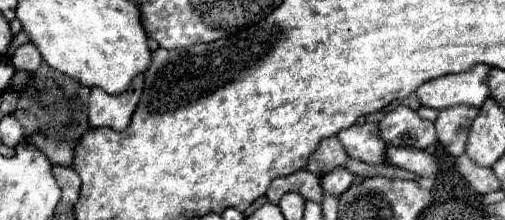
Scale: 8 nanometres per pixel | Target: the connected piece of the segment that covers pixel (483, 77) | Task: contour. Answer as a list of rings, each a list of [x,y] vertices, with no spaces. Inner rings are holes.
[[[475,65],[471,71],[443,75],[423,83],[417,89],[421,105],[433,109],[445,109],[451,105],[481,107],[489,97],[489,69],[487,65]]]

